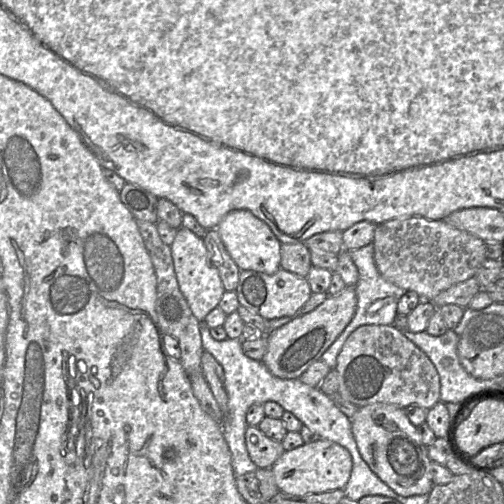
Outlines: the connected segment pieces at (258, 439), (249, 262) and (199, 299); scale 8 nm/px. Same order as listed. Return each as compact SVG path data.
M248 425L245 444L251 460L258 468L271 468L285 452L281 442L268 438L258 426Z
M239 209L229 212L218 224L216 230L226 250L241 271L252 270L274 274L280 268L281 242L268 225L250 211Z
M187 228L177 229L175 239L170 245L171 256L177 282L193 315L203 323L206 316L215 309L226 291L218 270L212 265L202 238L196 236Z

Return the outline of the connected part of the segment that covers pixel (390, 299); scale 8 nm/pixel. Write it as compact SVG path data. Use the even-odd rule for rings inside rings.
M372 242L366 246L349 251L349 254L358 269L359 279L354 286L357 296L357 307L355 314L330 347L322 354L320 360L325 362L331 369L335 369L337 356L340 353L349 335L362 325L392 325L397 313L397 303L406 293L406 290L385 280L379 273L374 261L374 247Z

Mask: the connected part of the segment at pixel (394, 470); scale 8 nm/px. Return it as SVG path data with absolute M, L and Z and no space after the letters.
M386 403L362 406L350 418L350 422L361 457L385 484L405 497L430 493L434 484L427 446L421 441L403 408Z

